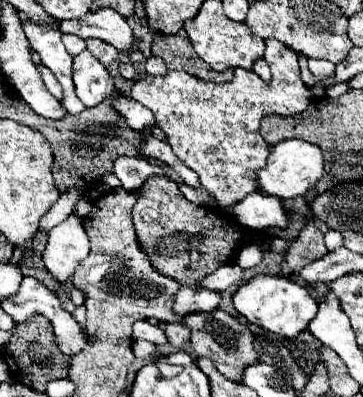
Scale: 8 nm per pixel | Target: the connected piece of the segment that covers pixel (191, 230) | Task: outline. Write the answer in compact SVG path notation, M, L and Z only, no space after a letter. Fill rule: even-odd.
M149 178L145 186L139 190L139 198L133 206L133 226L137 240L141 240L141 250L145 250L149 262L153 262L153 268L159 274L165 274L173 280L177 280L181 286L197 286L197 282L215 272L219 266L235 262L235 256L239 248L245 242L261 242L269 238L283 238L289 244L297 240L301 232L301 224L309 216L309 206L307 200L295 198L295 200L283 200L287 210L293 212L293 220L287 230L277 230L277 232L253 232L243 226L239 226L229 212L221 212L219 208L203 208L195 206L189 202L177 188L175 182L169 178ZM191 250L197 250L199 256L193 260Z

